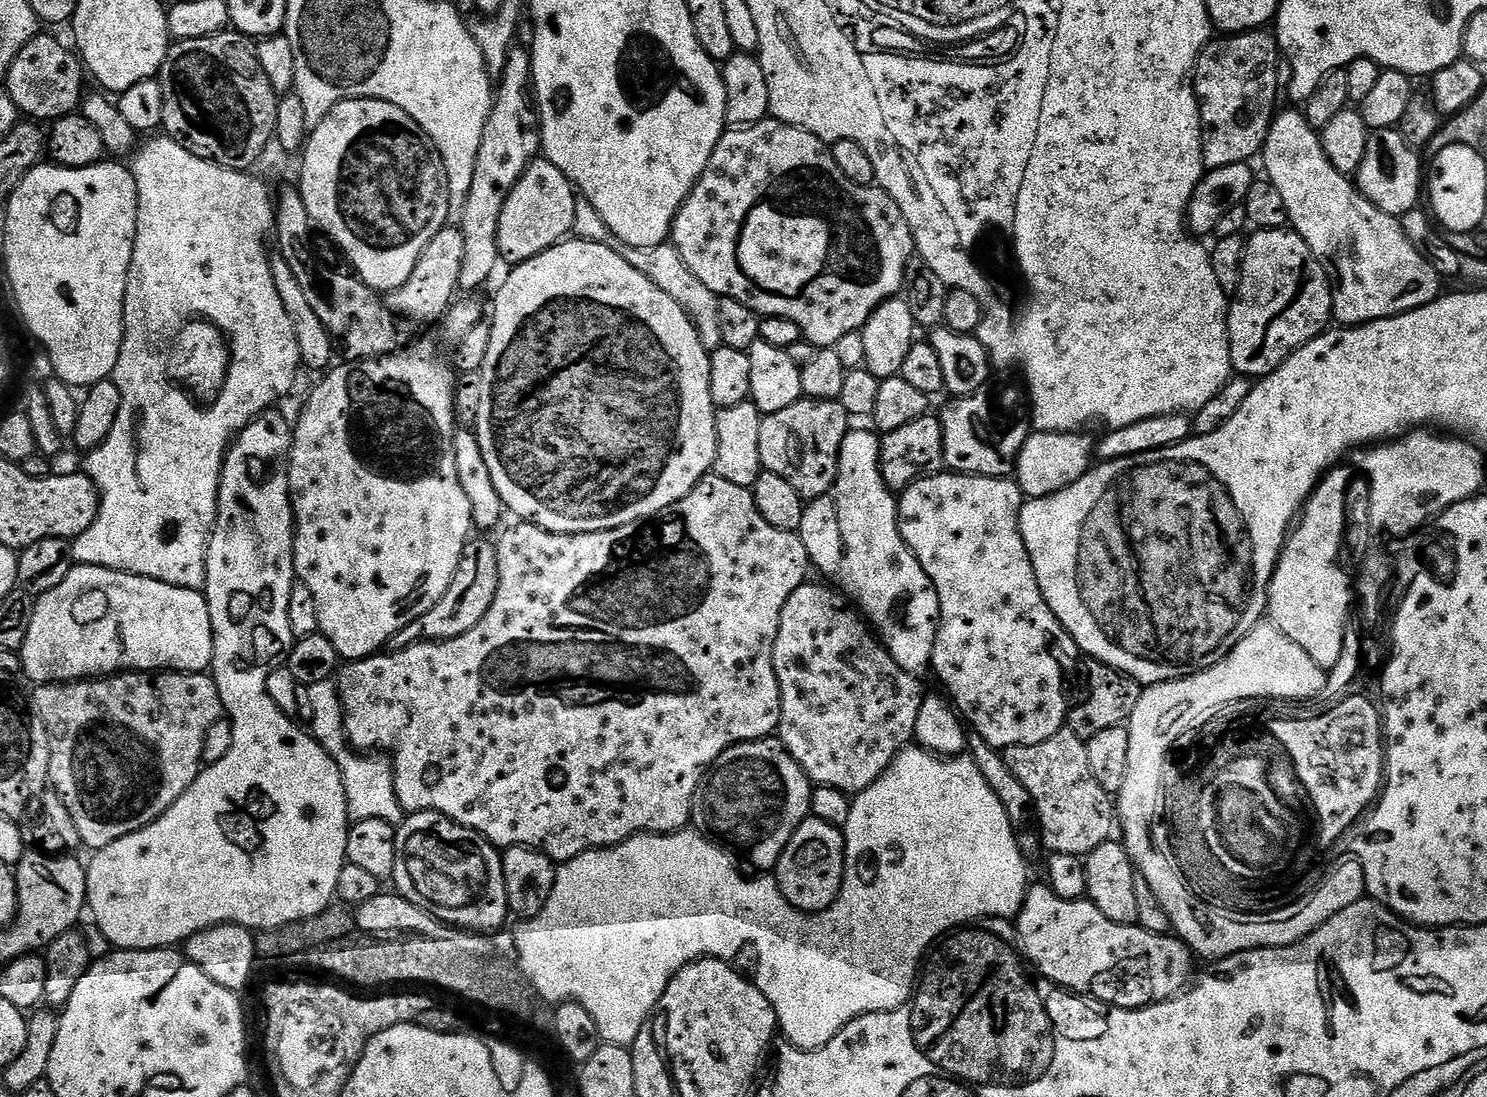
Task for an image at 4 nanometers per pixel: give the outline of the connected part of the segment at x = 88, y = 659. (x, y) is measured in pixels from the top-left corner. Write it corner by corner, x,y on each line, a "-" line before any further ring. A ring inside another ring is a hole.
76,564
58,586
35,601
36,609
30,622
30,634
26,634
24,647
18,655
22,661
23,675
28,675
33,685
63,684
78,680
91,680
105,676
115,676
122,672
208,672
212,667
214,634
210,622
208,598
203,591
195,588
179,588
166,582
151,580
145,576
131,576
129,572
115,572
112,568
99,568
89,564

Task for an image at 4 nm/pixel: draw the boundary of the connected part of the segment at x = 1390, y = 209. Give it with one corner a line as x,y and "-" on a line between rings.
1378,128
1369,135
1366,142
1366,158
1362,158
1362,166
1356,171
1354,183
1378,210
1386,214
1402,218
1413,211
1422,200
1422,172
1420,176
1421,153
1411,148
1396,128

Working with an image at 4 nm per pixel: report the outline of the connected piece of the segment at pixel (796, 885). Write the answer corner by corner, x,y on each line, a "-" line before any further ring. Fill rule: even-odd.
815,818
802,821
780,855
774,869
774,879
781,894
799,912
811,914
831,908
844,881
843,831

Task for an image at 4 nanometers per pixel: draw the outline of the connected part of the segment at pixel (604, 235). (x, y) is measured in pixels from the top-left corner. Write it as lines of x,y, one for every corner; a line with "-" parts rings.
583,198
577,199
572,231
575,239
594,242
598,246
606,246
606,250
614,250
614,254
618,254
618,258
626,258
626,262
630,262
634,270
646,274
646,278
650,278
650,282
654,282
658,290
670,294
670,298
674,298
674,302
678,302
678,306
682,306
682,310
686,310
686,314
692,319
692,325
698,330
698,338
702,338
702,346
706,351
711,354
714,350
724,347
718,315
720,297
690,271
690,266
686,266
686,262
682,262
682,254
678,254
672,243
665,242
658,246
639,248
630,246
630,242
622,242
622,238
618,238
618,234
614,234
614,230
610,230
610,226
602,222
602,214
598,214
598,210
594,210
594,206
590,206
590,202

